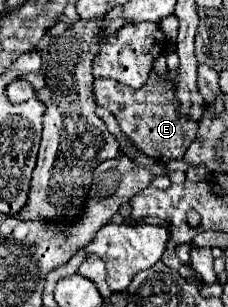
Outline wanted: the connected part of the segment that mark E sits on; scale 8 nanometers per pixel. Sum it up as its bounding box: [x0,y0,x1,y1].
[94,70,198,162]

